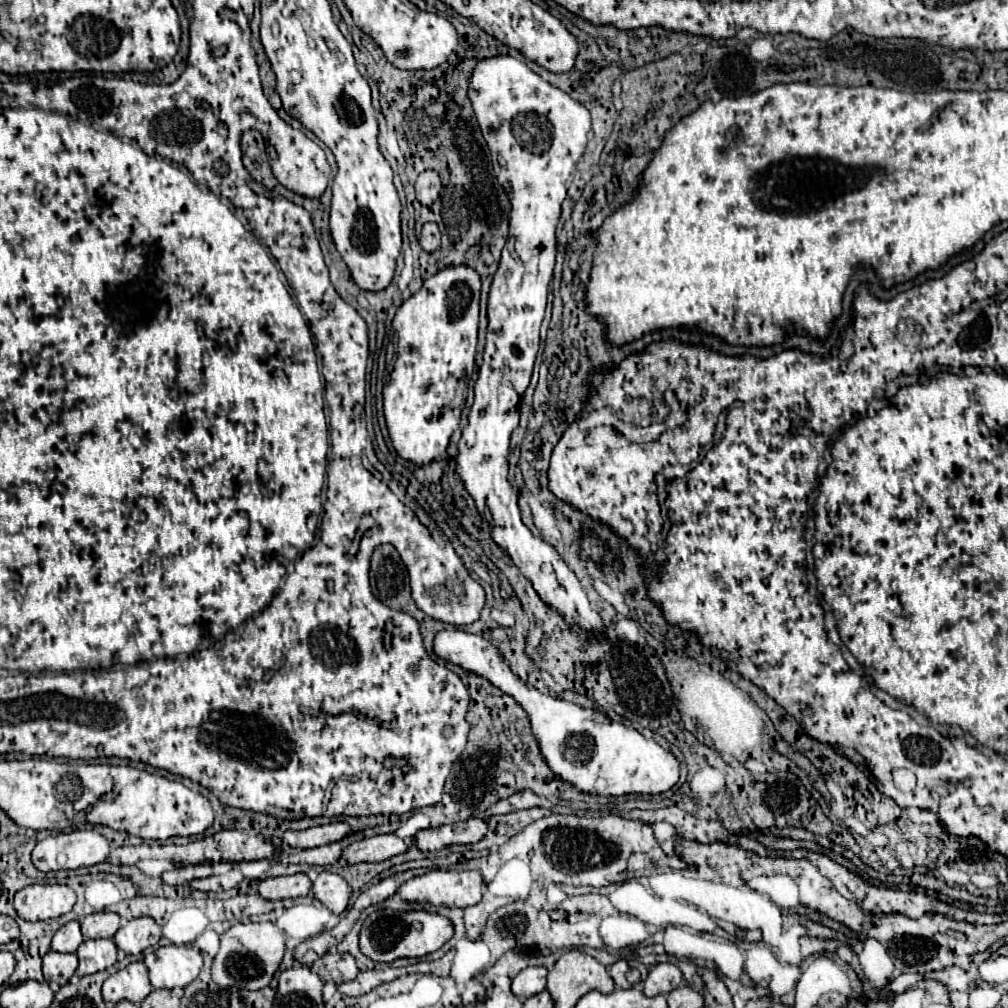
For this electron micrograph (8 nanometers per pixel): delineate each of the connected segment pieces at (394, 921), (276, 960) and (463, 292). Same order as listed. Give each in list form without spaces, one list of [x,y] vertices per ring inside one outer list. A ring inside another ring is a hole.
[[[377,910],[371,912],[363,922],[359,946],[361,952],[375,962],[393,962],[397,958],[421,958],[425,954],[431,954],[439,950],[451,936],[453,936],[453,924],[449,922],[449,918],[441,914],[429,914],[423,910],[409,910],[409,912]]]
[[[237,922],[221,934],[221,948],[213,958],[213,982],[221,988],[237,986],[245,990],[261,990],[273,980],[285,954],[285,936],[273,922]]]
[[[445,266],[423,282],[423,288],[401,304],[393,318],[397,346],[387,348],[387,384],[383,388],[385,420],[391,442],[401,458],[413,464],[429,464],[445,456],[449,436],[459,426],[467,396],[467,382],[475,366],[477,324],[479,324],[481,278],[473,266]]]

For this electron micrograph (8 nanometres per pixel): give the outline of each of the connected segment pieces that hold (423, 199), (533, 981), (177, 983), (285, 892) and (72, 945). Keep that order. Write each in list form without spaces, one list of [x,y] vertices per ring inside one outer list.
[[[425,170],[419,174],[417,182],[415,182],[415,194],[417,194],[417,202],[421,204],[433,204],[439,198],[441,192],[441,182],[439,176],[433,170]]]
[[[529,966],[525,970],[521,970],[515,980],[513,980],[513,994],[515,996],[535,996],[539,992],[545,990],[547,984],[547,968],[543,966]]]
[[[171,944],[147,952],[143,962],[155,988],[185,988],[197,978],[203,966],[203,956],[193,946]]]
[[[295,874],[295,876],[275,876],[265,878],[259,882],[259,894],[267,900],[283,900],[283,898],[297,898],[307,896],[311,892],[311,878],[307,874]]]
[[[67,922],[53,936],[51,950],[55,950],[55,952],[75,952],[81,942],[83,942],[81,924],[79,922]]]

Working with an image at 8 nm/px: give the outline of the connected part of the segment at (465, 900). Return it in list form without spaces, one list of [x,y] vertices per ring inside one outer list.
[[[431,870],[405,882],[399,888],[399,896],[409,902],[467,908],[481,900],[483,890],[485,880],[479,870]]]

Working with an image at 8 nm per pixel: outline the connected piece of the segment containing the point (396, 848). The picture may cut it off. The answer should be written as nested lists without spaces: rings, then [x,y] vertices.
[[[379,834],[371,838],[363,838],[361,842],[353,842],[343,850],[343,860],[347,864],[359,862],[383,862],[397,854],[405,854],[409,846],[397,834]]]

